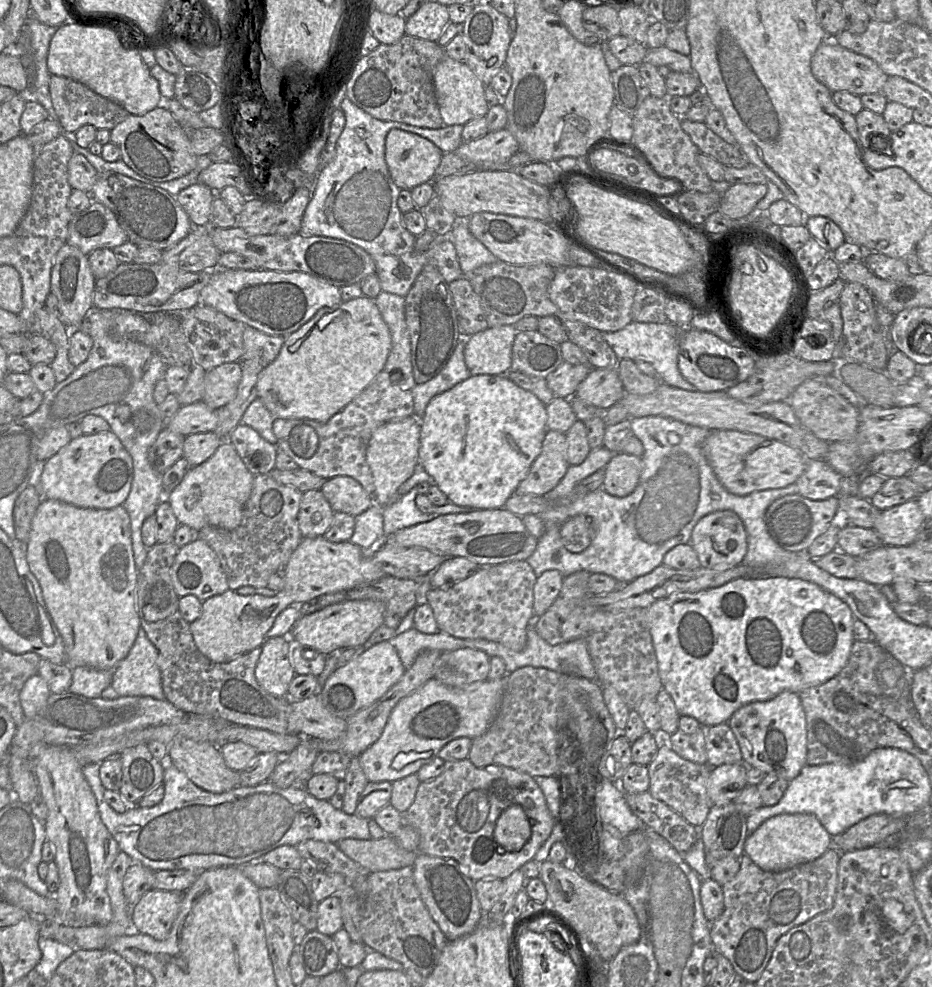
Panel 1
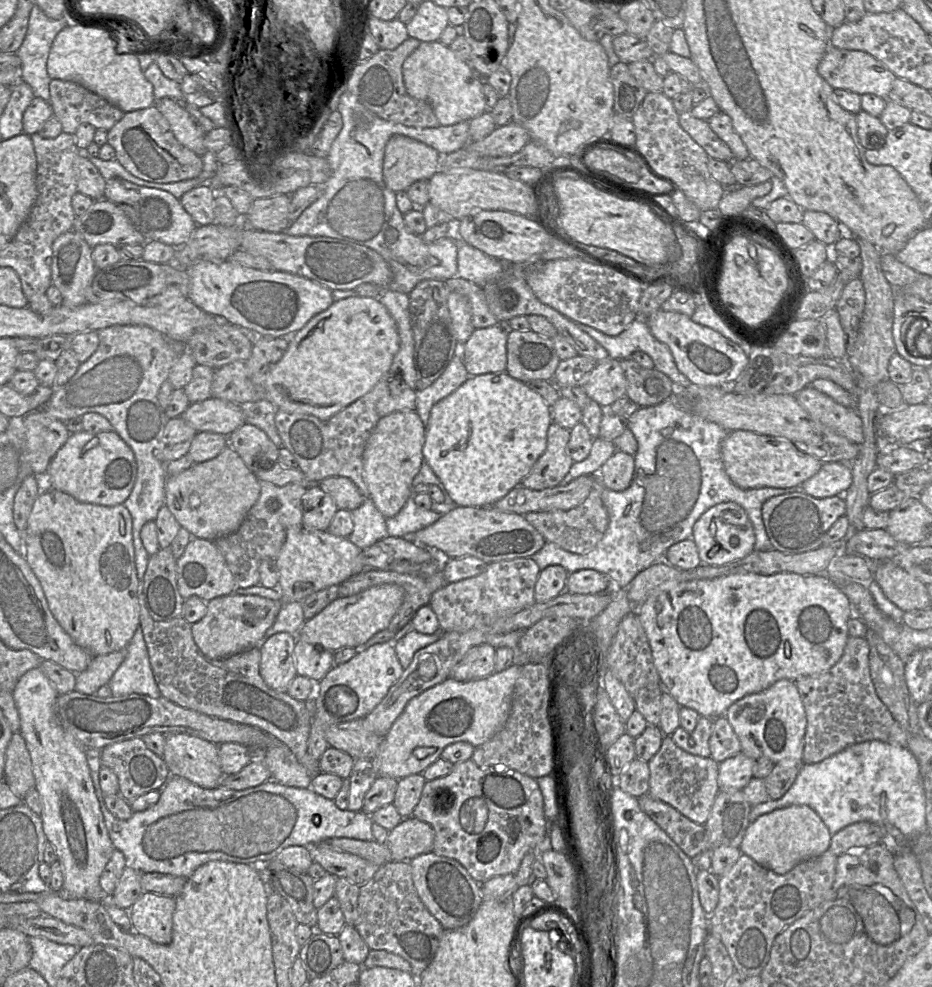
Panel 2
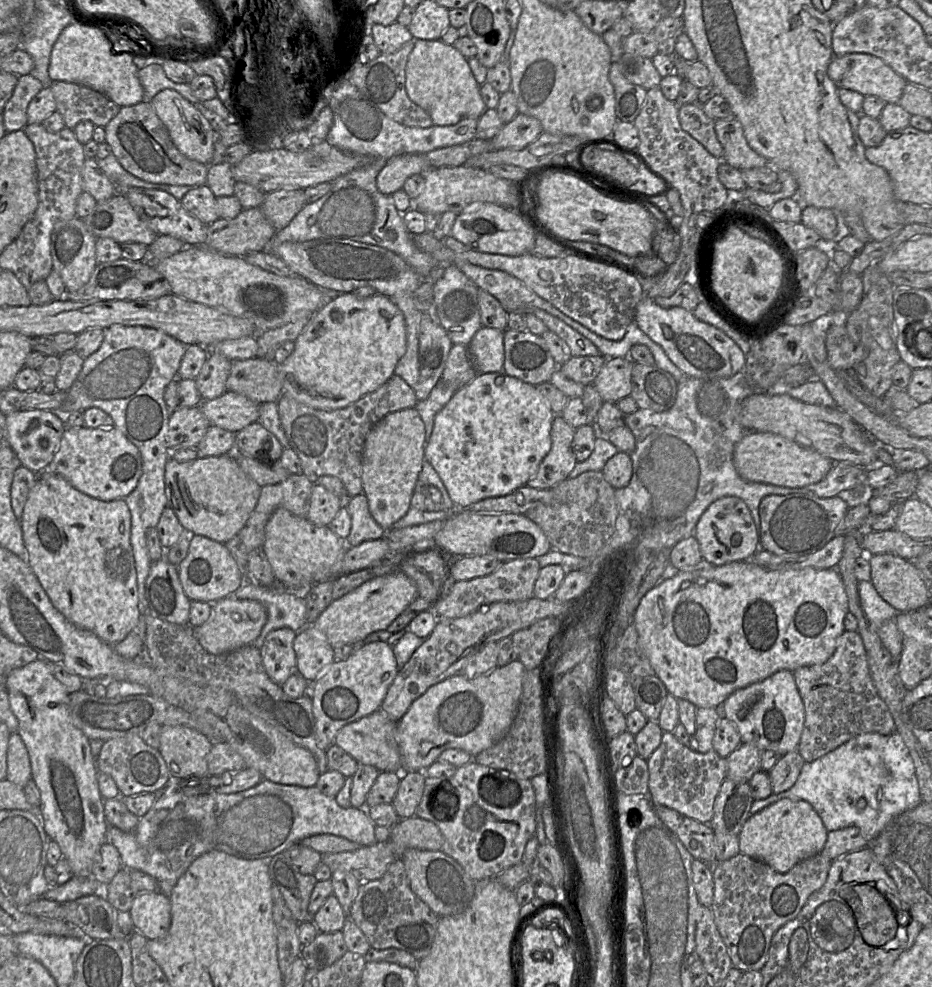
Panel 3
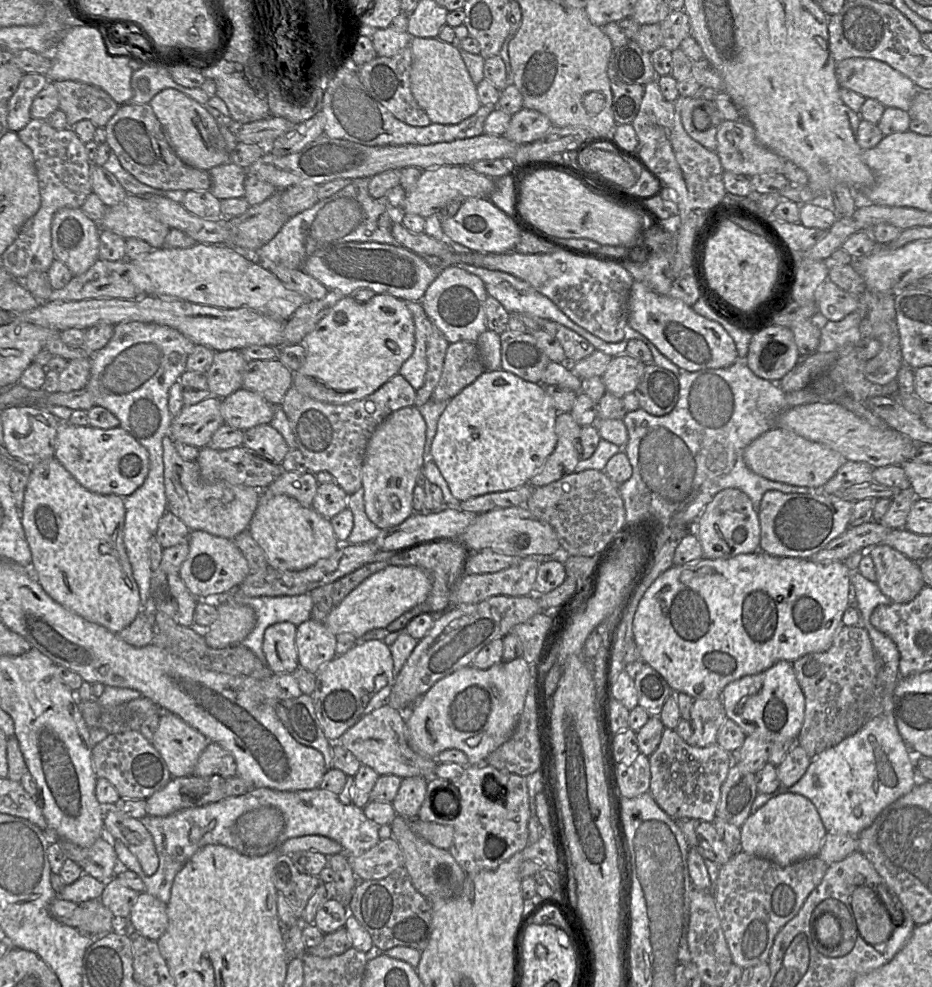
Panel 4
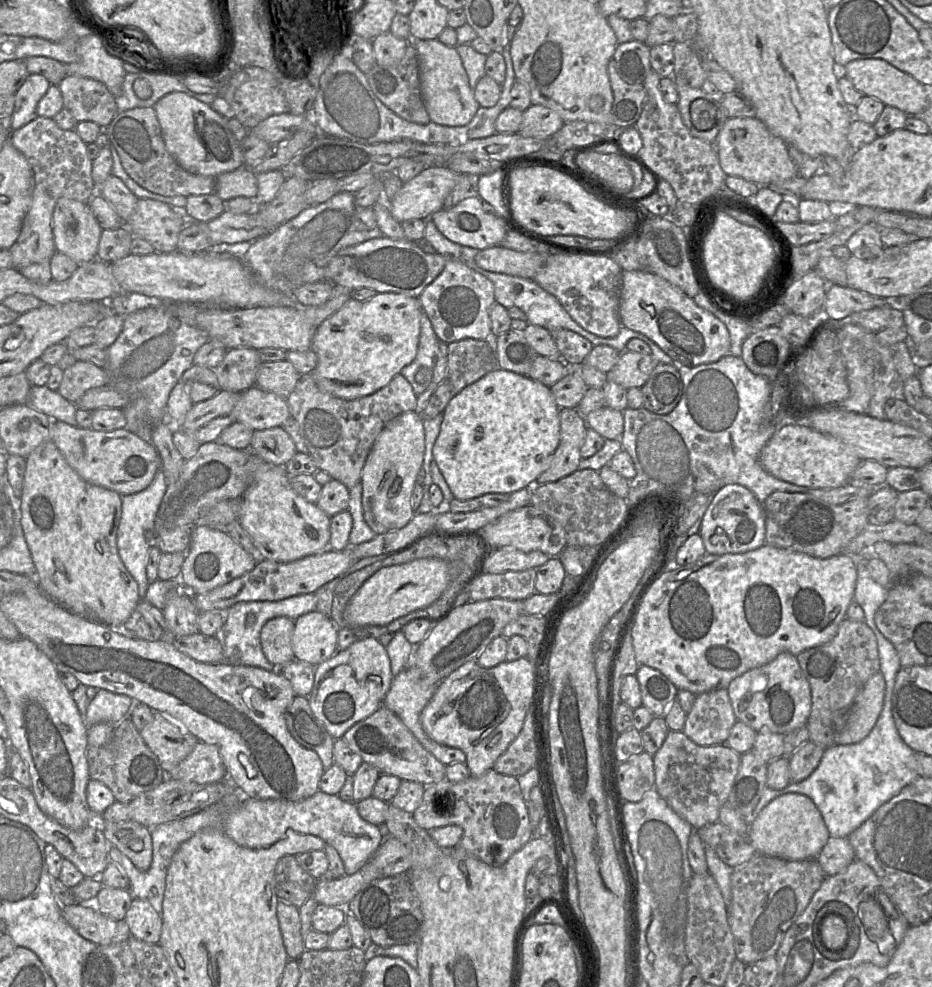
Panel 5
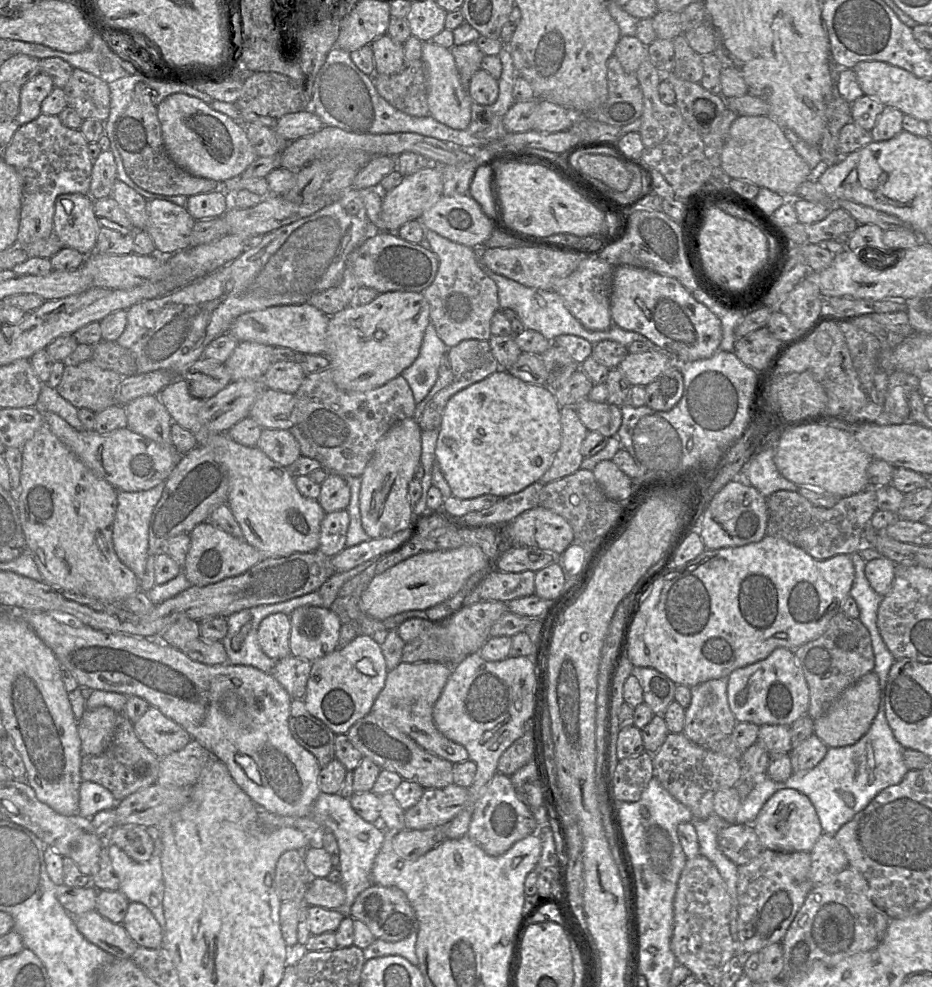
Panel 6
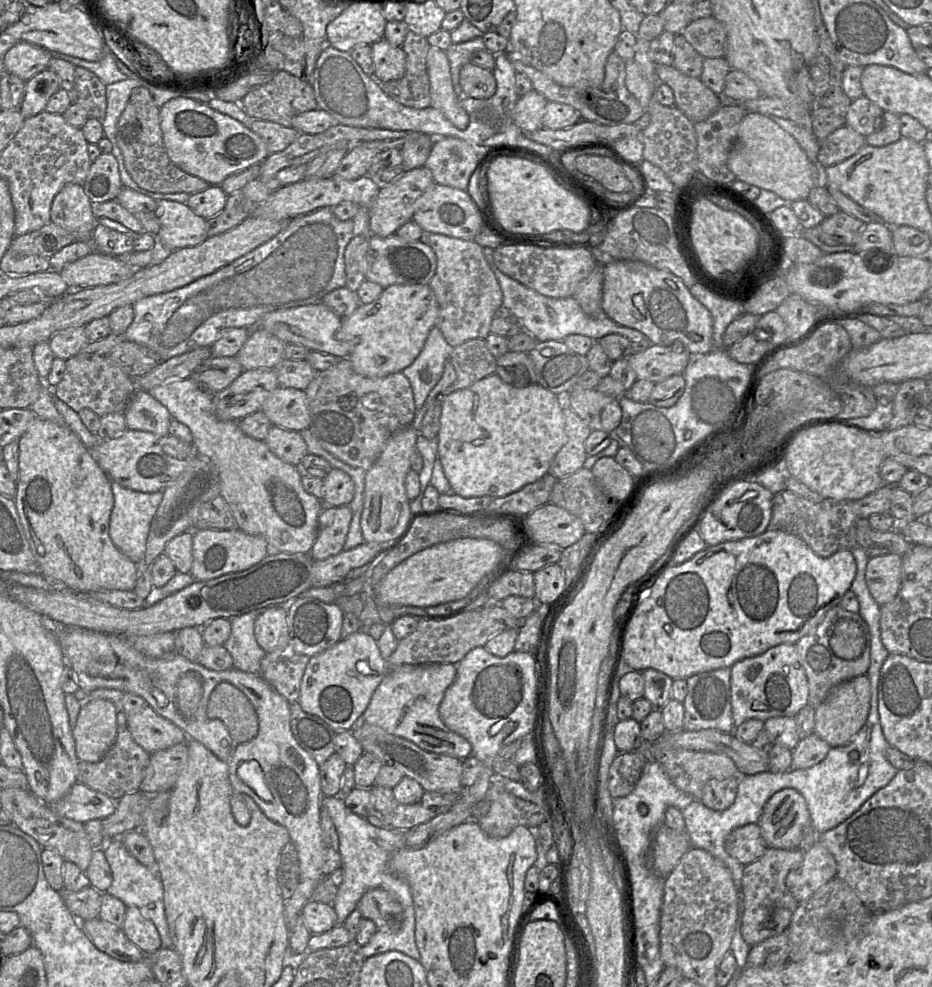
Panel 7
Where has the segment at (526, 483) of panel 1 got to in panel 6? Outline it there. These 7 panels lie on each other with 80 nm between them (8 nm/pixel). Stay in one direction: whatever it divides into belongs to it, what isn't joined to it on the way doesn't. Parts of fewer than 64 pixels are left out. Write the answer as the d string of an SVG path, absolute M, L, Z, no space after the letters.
M562 406L560 415L562 442L549 469L539 480L544 485L575 473L584 460L581 446L588 429L580 420L574 406Z

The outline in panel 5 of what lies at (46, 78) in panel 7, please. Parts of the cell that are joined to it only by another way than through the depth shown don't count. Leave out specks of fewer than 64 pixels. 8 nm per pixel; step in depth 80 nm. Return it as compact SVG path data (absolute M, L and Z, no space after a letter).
M29 74L28 78L15 93L15 105L12 114L12 130L17 130L37 115L37 105L50 87L51 83L42 75Z

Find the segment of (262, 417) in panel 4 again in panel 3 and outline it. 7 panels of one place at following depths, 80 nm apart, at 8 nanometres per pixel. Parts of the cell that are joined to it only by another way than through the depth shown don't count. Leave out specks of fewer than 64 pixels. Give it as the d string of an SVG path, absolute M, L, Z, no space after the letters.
M226 391L213 400L203 401L199 406L210 426L217 426L235 434L257 422L259 417L259 404L231 391Z

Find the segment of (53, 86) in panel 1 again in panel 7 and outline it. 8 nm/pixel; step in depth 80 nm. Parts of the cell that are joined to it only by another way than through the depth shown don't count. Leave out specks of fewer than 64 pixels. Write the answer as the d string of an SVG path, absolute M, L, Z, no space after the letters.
M75 67L74 89L69 92L71 104L86 110L89 118L102 122L106 114L106 85L91 71Z

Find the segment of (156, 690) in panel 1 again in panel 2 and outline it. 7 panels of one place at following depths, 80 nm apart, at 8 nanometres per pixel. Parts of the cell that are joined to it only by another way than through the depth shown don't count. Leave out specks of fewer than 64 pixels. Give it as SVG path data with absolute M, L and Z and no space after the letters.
M141 626L137 627L126 647L124 661L117 668L107 686L111 689L112 696L131 693L148 695L153 698L161 696L150 665Z

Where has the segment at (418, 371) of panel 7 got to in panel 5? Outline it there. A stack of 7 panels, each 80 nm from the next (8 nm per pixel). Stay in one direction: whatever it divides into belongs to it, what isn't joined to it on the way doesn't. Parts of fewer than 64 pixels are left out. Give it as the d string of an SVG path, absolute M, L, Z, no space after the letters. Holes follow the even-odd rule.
M422 309L420 318L420 335L416 357L403 367L401 375L410 383L416 396L423 393L430 385L433 376L433 369L436 363L440 340L437 338L430 319ZM420 368L427 368L425 382L420 384L415 380L415 374Z

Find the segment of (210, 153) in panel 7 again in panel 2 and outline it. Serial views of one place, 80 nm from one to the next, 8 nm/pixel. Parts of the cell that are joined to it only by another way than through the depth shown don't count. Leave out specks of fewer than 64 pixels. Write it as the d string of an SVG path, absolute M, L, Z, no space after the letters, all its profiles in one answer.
M169 98L157 100L155 106L169 122L180 144L200 157L207 152L204 146L205 131L184 108Z

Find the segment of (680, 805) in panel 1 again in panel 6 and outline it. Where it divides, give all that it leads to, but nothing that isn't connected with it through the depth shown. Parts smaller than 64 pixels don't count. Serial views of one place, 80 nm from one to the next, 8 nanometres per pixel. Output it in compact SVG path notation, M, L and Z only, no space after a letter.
M683 732L669 733L662 746L653 754L653 776L671 796L689 808L694 818L698 819L705 819L714 813L714 794L720 789L733 787L741 773L740 761L695 744Z

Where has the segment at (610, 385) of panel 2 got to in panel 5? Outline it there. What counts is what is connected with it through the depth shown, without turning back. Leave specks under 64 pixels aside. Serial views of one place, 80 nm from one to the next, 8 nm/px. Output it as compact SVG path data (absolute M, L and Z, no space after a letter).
M624 351L617 364L608 372L610 378L625 389L641 388L659 364L652 354Z

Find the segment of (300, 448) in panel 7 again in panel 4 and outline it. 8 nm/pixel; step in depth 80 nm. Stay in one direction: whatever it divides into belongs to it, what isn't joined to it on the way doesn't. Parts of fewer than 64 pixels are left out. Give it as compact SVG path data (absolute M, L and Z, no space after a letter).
M260 424L243 433L242 446L272 463L280 465L290 449L283 436L270 424Z

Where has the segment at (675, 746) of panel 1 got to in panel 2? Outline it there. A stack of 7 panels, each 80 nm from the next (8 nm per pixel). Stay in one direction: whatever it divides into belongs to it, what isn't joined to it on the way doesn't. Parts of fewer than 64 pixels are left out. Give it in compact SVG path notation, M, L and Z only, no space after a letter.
M700 715L692 733L688 733L679 726L670 736L674 743L686 752L701 757L710 757L709 739L713 720Z

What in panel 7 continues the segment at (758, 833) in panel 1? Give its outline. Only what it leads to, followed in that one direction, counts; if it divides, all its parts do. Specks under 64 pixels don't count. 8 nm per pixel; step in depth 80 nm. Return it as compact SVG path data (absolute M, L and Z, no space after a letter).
M783 788L766 802L757 823L768 848L797 849L803 829L809 822L810 812L804 797L794 788Z

